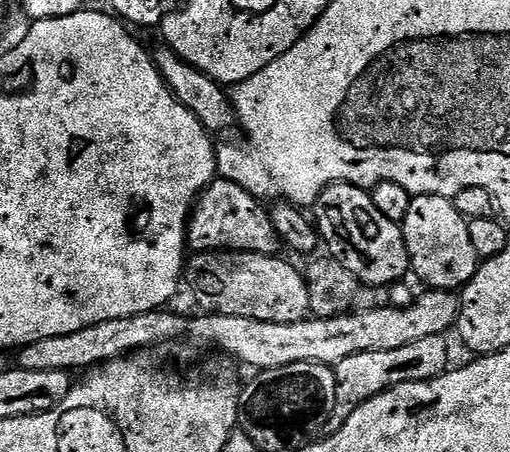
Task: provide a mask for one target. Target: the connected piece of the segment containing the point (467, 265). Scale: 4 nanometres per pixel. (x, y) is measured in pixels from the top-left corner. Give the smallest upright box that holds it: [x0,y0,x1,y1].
[403,196,479,291]

